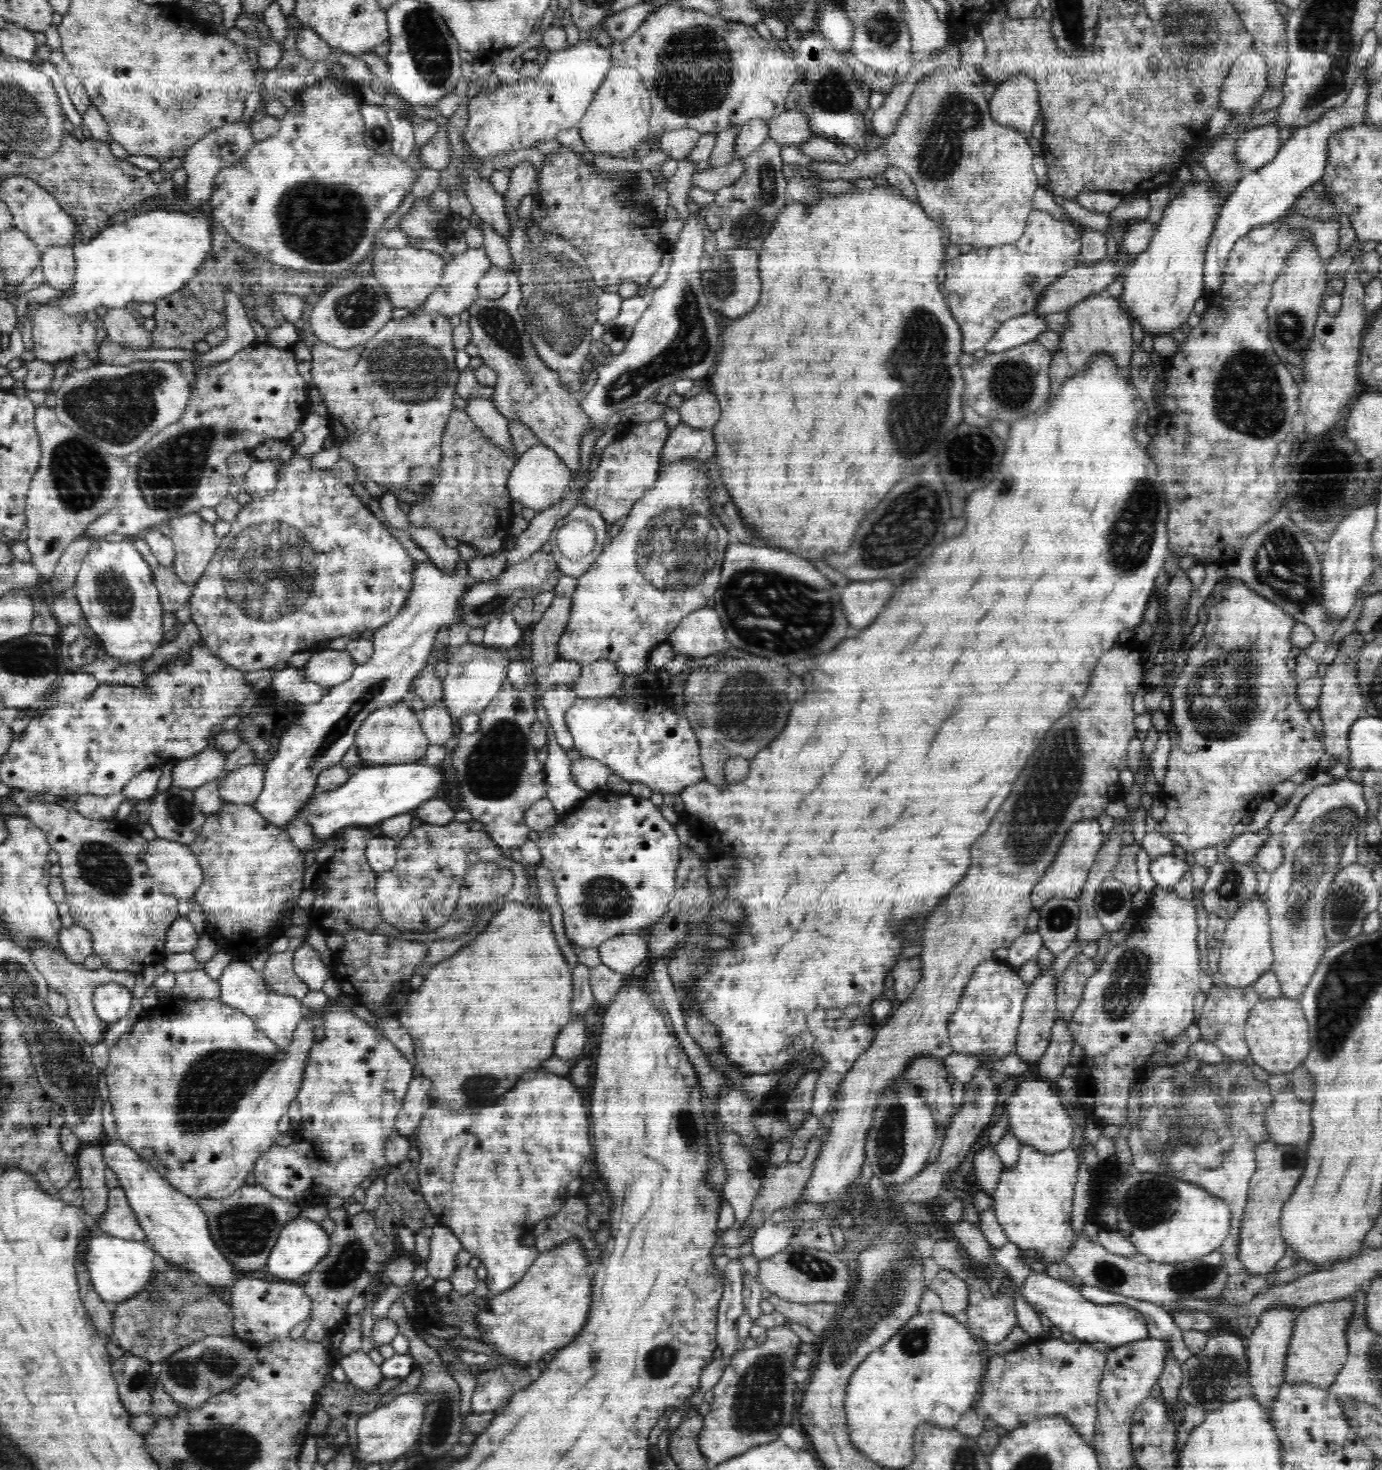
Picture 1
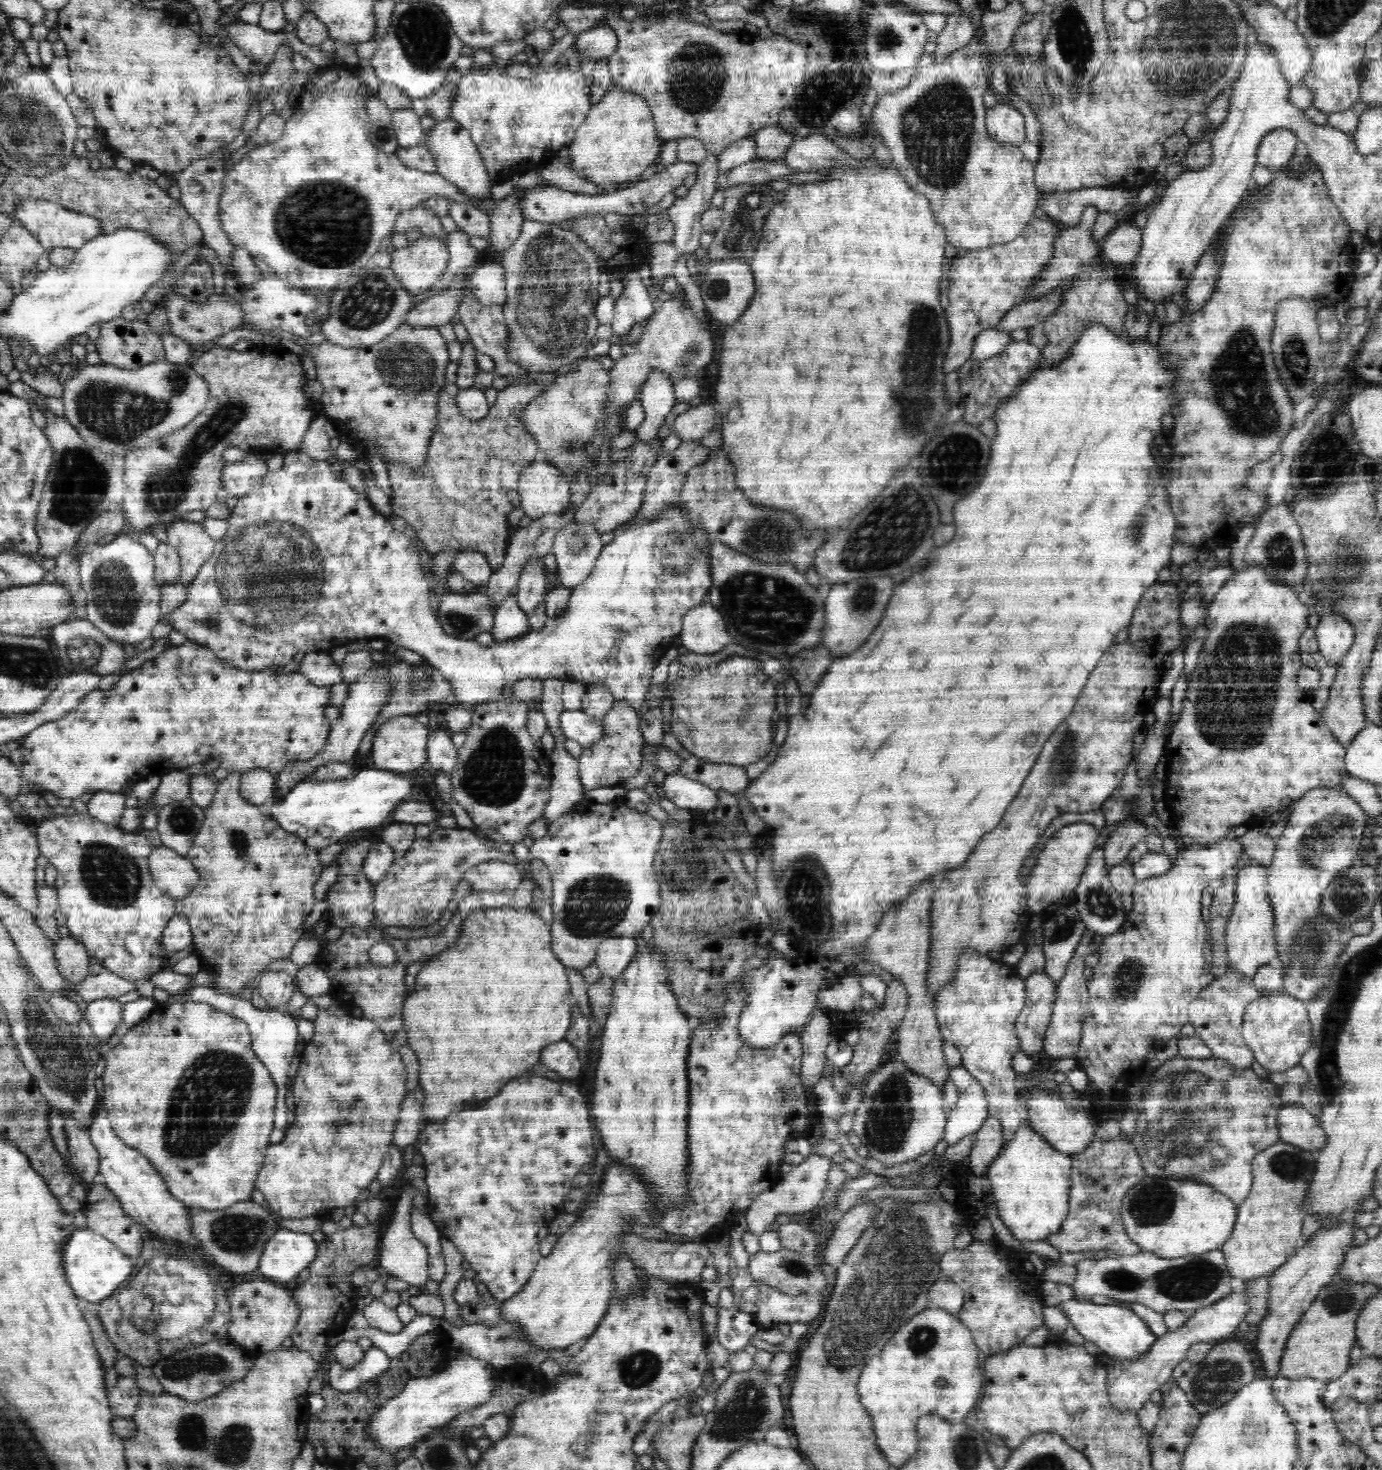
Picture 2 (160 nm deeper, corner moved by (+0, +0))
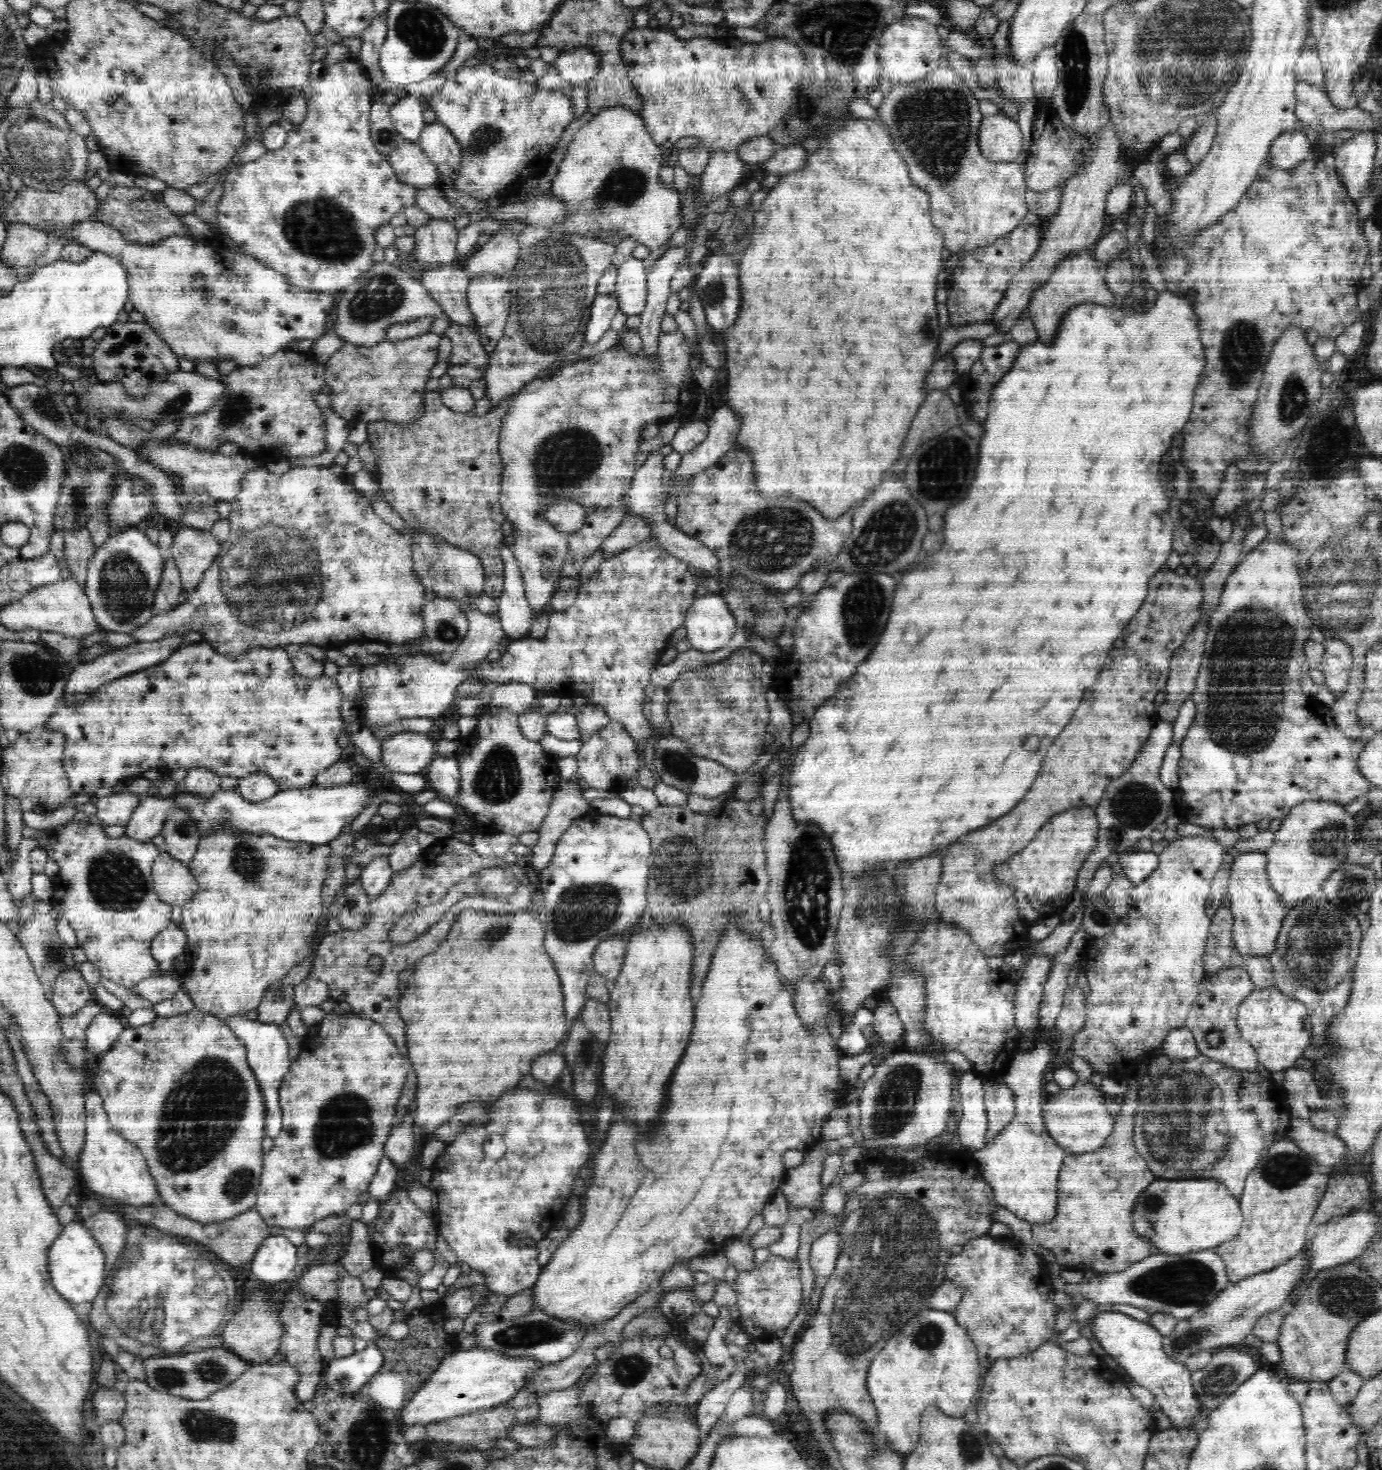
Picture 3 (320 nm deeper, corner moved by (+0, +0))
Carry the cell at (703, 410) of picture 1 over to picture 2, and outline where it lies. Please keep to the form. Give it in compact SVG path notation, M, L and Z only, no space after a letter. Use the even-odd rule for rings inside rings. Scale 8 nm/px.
M702 403L679 414L674 421L674 432L680 440L700 440L714 427L721 415L713 404Z

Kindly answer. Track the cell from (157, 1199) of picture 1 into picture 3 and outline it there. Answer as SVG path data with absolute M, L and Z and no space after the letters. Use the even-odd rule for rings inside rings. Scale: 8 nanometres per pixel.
M86 1084L84 1092L86 1142L79 1154L79 1182L88 1188L91 1194L96 1192L102 1198L115 1198L116 1201L134 1208L155 1207L161 1202L160 1194L142 1151L112 1128L103 1106L103 1099L97 1090L91 1084Z

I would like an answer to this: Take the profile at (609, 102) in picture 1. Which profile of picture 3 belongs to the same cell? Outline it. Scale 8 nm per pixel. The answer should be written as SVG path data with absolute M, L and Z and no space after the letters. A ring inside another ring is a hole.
M618 105L602 108L596 117L591 118L578 130L565 154L558 174L553 179L551 190L551 196L565 202L567 217L563 220L564 230L561 232L579 234L590 239L596 239L595 236L600 230L604 232L613 230L617 232L620 239L630 236L634 238L637 245L648 247L650 252L647 265L656 262L671 248L669 241L672 239L672 234L682 225L682 215L680 215L682 195L675 186L668 188L660 181L659 171L663 166L662 152L648 134L648 128L644 125L641 114Z

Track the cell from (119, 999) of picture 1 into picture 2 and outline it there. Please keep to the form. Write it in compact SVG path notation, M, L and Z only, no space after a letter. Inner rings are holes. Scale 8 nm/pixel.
M116 997L92 1000L84 1012L84 1027L87 1032L93 1032L102 1044L116 1034L116 1028L123 1019L124 1005L115 999Z

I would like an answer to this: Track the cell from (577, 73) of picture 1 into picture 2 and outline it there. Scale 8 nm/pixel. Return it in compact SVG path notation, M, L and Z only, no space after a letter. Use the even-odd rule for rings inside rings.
M506 63L500 66L492 66L487 71L470 71L463 74L460 81L457 83L457 91L455 92L455 97L452 99L452 112L450 112L450 119L456 120L462 128L470 134L473 144L476 146L480 157L482 157L484 167L486 167L488 172L488 177L491 178L492 184L509 178L515 173L526 171L526 170L536 170L542 169L546 166L548 162L551 162L557 153L562 149L562 146L566 146L566 142L572 143L572 140L576 137L576 132L578 127L580 127L588 116L591 110L592 104L590 103L590 87L592 84L592 76L584 77L582 74L572 74L570 70L548 70L548 72L538 71L535 72L531 77L528 78L512 78L508 72L505 72L501 67L505 67Z

